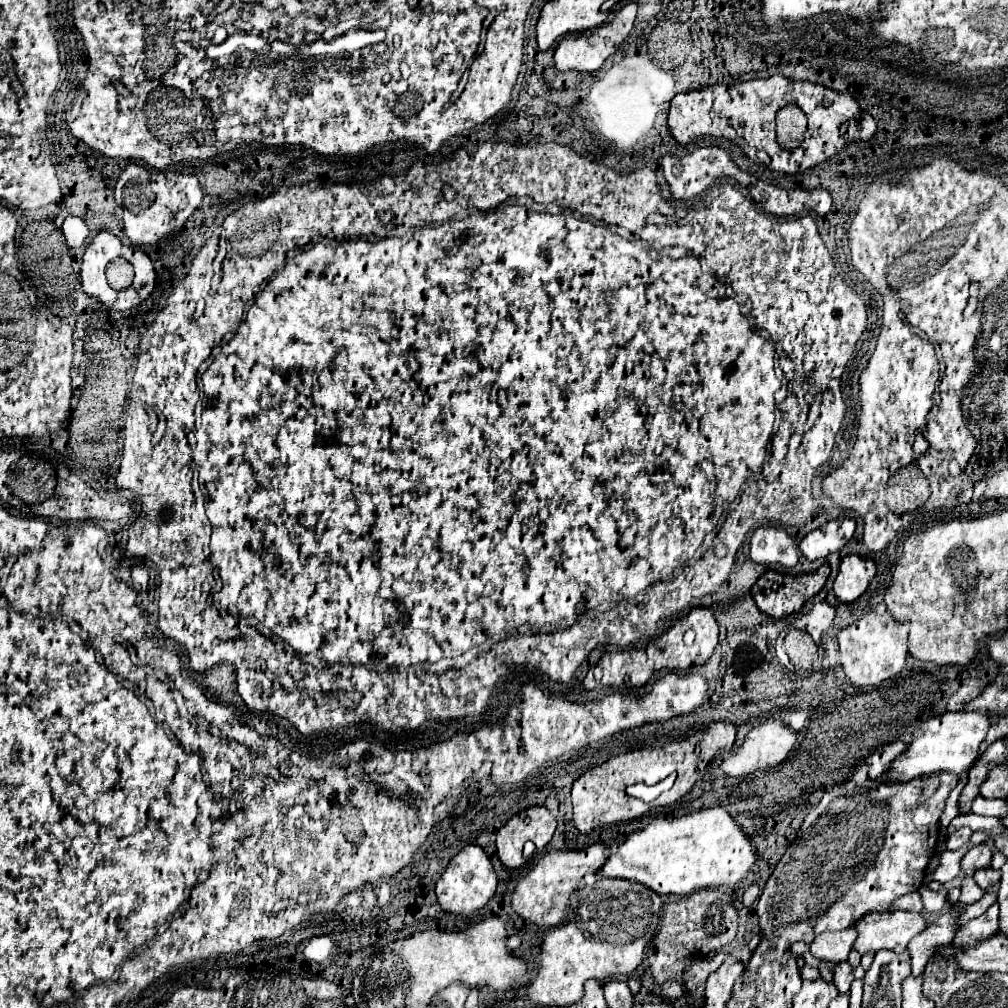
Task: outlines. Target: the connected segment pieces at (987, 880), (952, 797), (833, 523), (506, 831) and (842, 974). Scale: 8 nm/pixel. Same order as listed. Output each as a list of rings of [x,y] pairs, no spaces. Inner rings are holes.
[[[991,866],[987,868],[981,868],[981,870],[975,870],[975,882],[983,888],[983,890],[989,890],[993,888],[999,880],[1001,880],[1001,870],[993,870]]]
[[[963,772],[959,776],[959,784],[951,790],[951,794],[947,798],[947,804],[945,804],[945,810],[943,810],[943,816],[941,816],[941,830],[945,830],[949,826],[949,822],[957,816],[957,796],[961,796],[961,788],[965,786],[965,780],[967,780],[965,776],[967,776],[967,772]]]
[[[835,518],[819,526],[817,530],[809,532],[801,544],[799,550],[807,560],[823,560],[833,552],[839,552],[853,536],[855,532],[855,520],[853,518]]]
[[[533,806],[517,812],[497,832],[497,854],[507,868],[519,868],[523,864],[523,844],[531,840],[541,850],[555,832],[555,818],[545,806]]]
[[[841,962],[833,968],[833,982],[837,984],[841,994],[847,994],[853,982],[853,968],[847,962]]]

